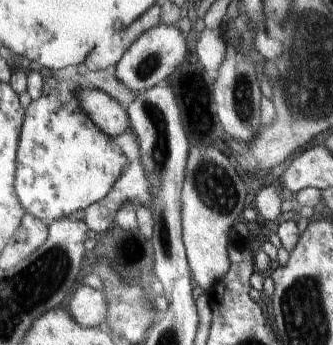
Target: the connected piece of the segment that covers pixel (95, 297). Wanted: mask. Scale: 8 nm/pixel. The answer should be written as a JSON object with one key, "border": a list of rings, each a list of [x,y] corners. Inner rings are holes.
{"border":[[[79,286],[66,306],[73,319],[86,328],[99,328],[105,323],[108,301],[105,294],[90,286]]]}

